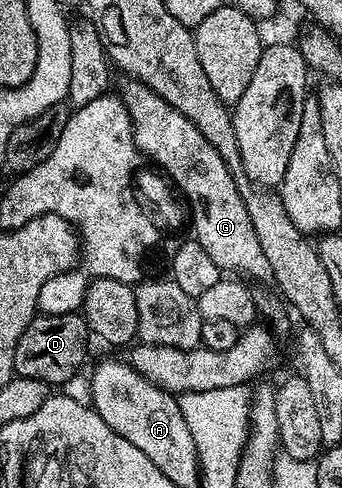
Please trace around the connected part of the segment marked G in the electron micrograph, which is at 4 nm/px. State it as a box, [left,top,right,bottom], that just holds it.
[121,80,273,283]

